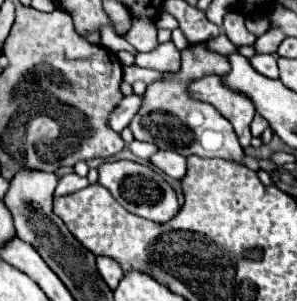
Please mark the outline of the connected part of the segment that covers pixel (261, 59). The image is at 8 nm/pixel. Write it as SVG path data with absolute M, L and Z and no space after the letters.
M254 55L254 57L250 57L250 63L258 73L262 73L270 79L278 79L278 65L276 65L274 55Z

